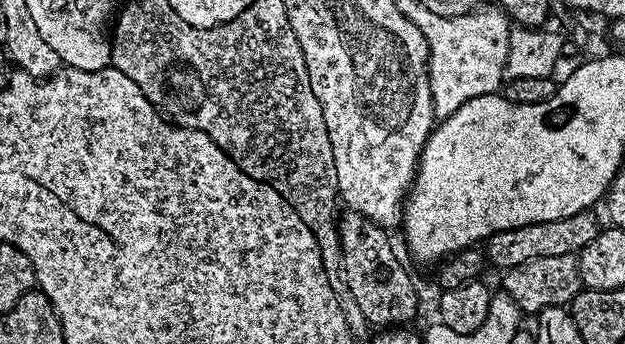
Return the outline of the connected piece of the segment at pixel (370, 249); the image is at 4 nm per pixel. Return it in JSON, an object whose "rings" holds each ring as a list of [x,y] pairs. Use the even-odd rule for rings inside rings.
{"rings":[[[346,209],[340,215],[337,231],[341,237],[341,270],[345,274],[345,286],[348,297],[359,304],[359,312],[363,312],[366,323],[370,327],[381,326],[377,328],[404,327],[417,314],[417,290],[413,287],[413,278],[409,275],[409,270],[401,266],[397,259],[397,254],[393,251],[393,246],[389,243],[386,227],[377,226],[371,220],[367,220],[359,212]]]}

